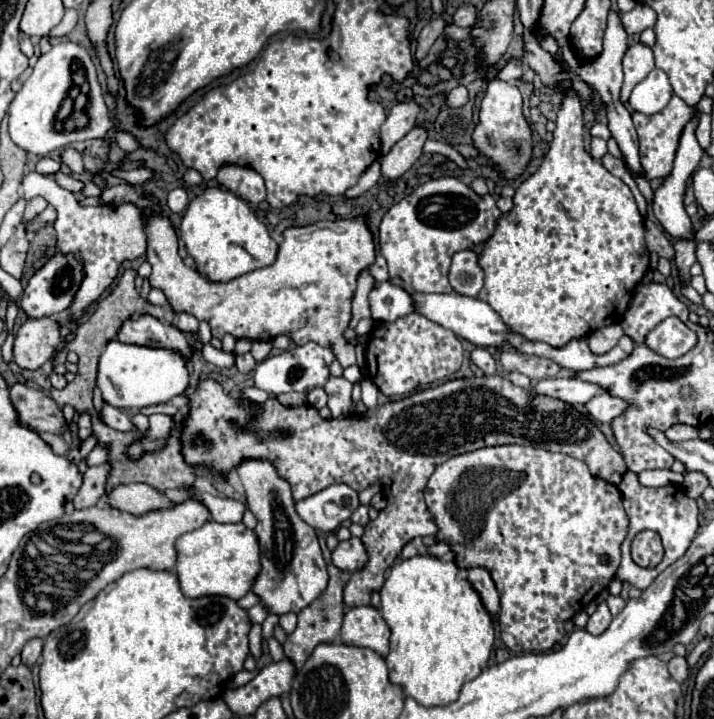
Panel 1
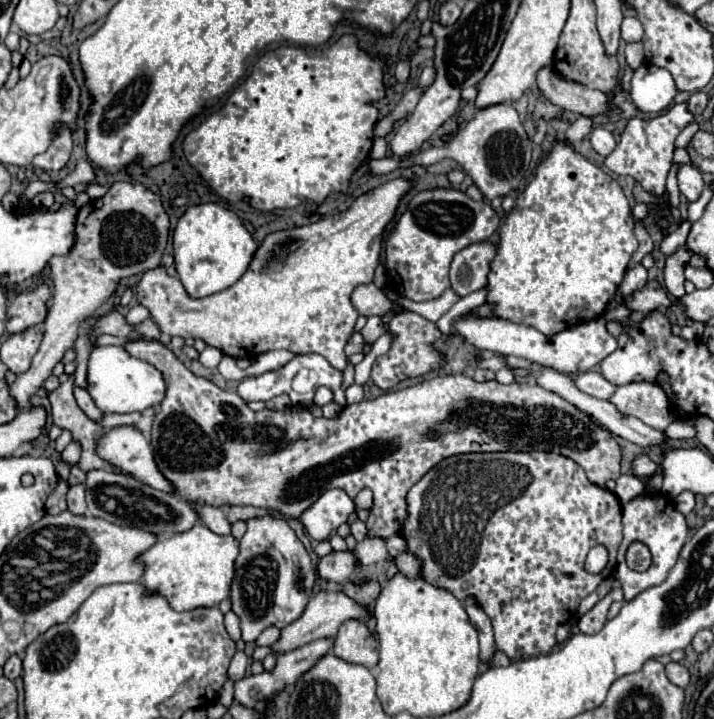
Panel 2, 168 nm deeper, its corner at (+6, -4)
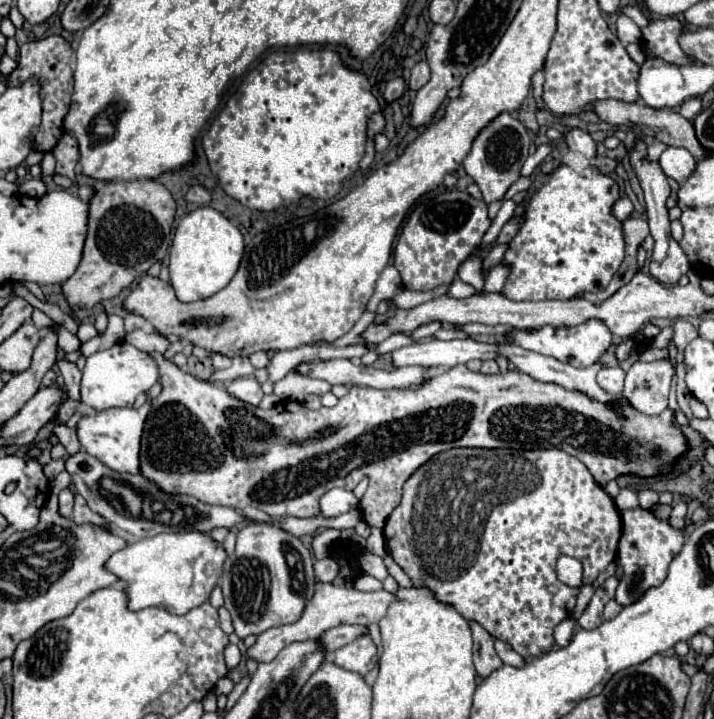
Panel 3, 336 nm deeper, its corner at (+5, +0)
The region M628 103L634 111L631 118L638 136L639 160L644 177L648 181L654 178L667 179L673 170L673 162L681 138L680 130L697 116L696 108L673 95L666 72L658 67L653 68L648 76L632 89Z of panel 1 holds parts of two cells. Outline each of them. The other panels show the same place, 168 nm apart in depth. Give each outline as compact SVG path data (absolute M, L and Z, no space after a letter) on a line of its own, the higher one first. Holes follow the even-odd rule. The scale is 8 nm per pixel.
M655 67L632 89L628 103L633 111L652 115L664 109L672 97L673 89L666 72Z
M673 95L668 105L657 114L647 115L634 111L631 114L637 132L637 146L639 146L639 160L643 175L648 181L654 178L664 178L672 173L673 162L681 138L680 130L696 115L696 108L688 105L681 98Z

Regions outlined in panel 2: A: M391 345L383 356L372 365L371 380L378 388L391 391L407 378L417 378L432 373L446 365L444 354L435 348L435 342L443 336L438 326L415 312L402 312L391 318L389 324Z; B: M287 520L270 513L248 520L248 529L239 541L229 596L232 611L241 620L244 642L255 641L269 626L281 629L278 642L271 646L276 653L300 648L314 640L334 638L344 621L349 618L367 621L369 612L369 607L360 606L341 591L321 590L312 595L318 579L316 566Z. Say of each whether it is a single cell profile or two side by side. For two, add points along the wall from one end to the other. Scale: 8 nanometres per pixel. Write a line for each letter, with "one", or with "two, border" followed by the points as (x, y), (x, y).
A: one
B: two, border (311, 594), (302, 613), (280, 628)

